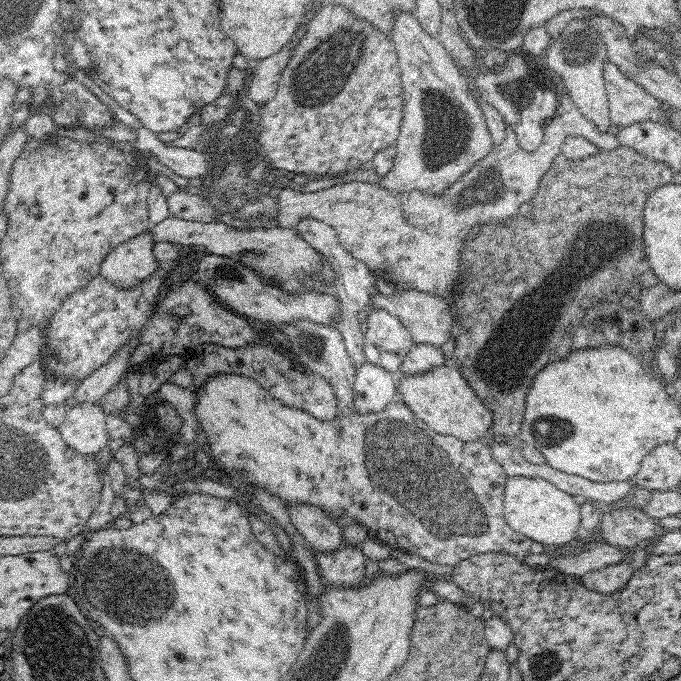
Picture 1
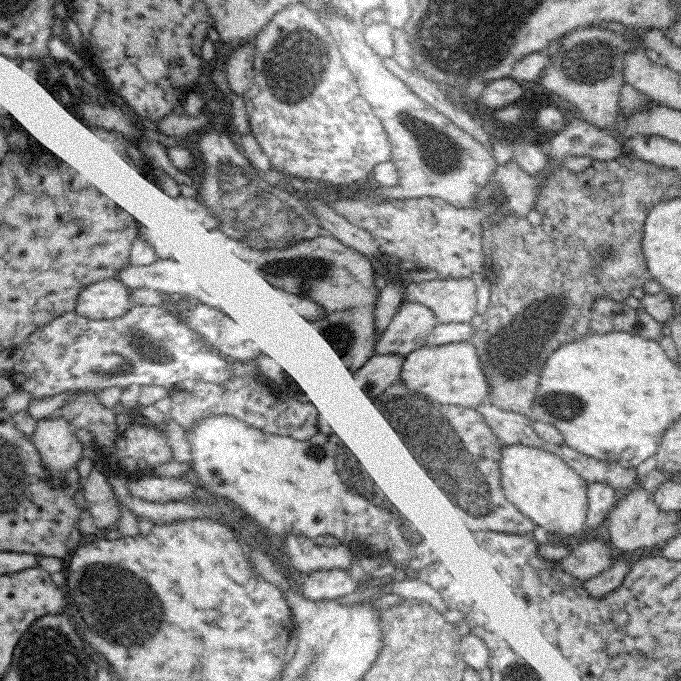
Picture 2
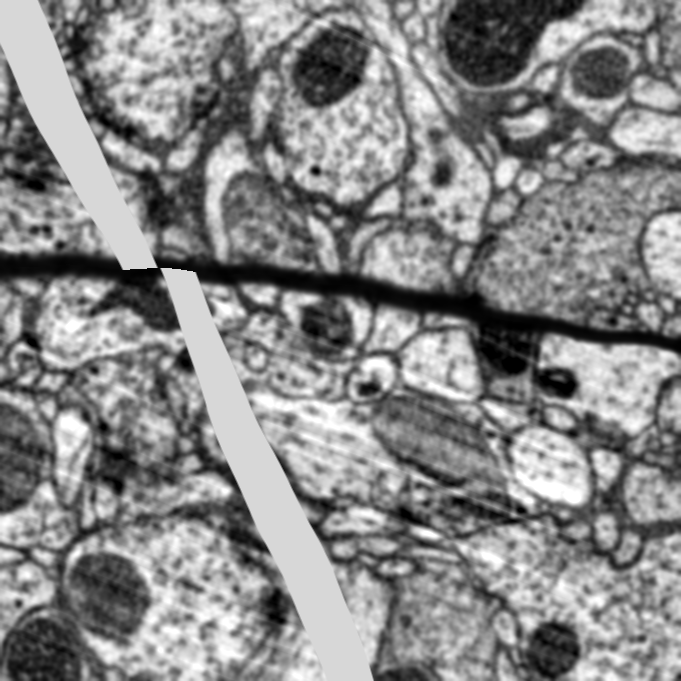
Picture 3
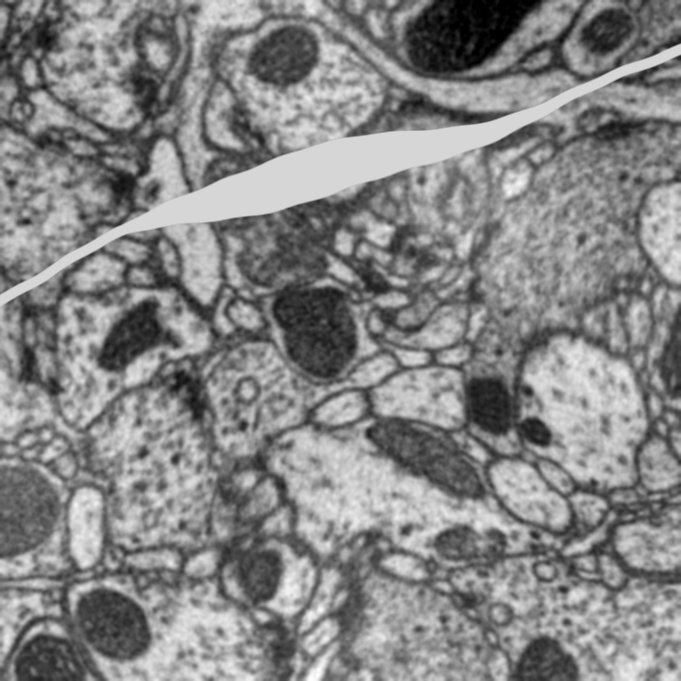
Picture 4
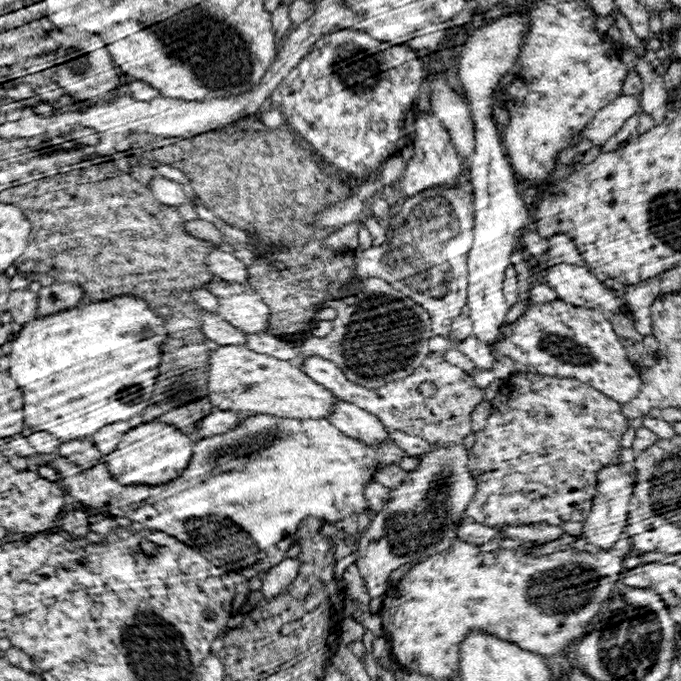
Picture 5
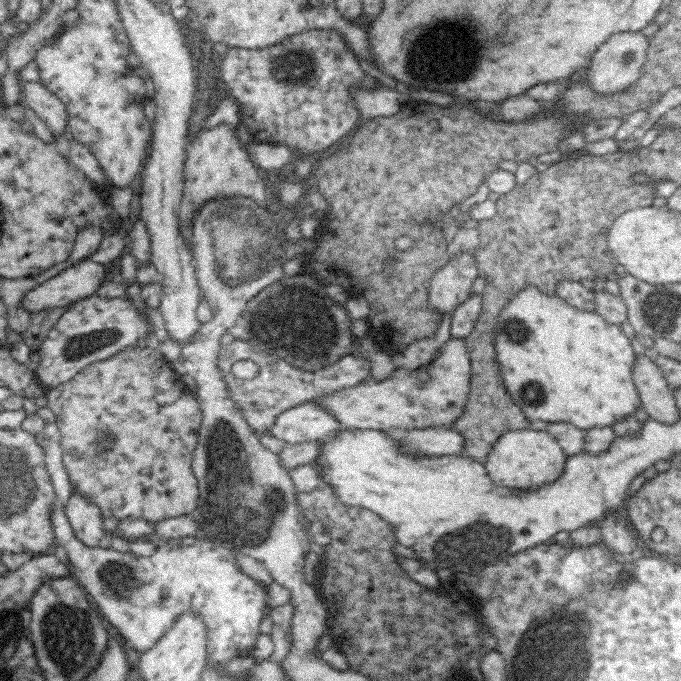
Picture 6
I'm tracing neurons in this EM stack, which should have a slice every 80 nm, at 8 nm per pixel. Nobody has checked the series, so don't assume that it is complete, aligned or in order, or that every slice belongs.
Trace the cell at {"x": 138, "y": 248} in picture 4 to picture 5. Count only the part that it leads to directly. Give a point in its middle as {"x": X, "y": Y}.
{"x": 562, "y": 249}

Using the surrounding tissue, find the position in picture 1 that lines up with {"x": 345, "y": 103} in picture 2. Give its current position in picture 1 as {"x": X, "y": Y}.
{"x": 379, "y": 86}

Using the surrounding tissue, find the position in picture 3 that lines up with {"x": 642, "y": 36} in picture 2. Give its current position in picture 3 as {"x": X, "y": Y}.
{"x": 643, "y": 49}

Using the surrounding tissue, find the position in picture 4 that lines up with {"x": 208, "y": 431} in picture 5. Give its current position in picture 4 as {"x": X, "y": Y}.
{"x": 466, "y": 451}

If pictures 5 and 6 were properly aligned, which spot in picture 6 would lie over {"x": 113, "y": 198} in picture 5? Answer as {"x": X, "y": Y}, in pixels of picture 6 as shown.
{"x": 547, "y": 193}

